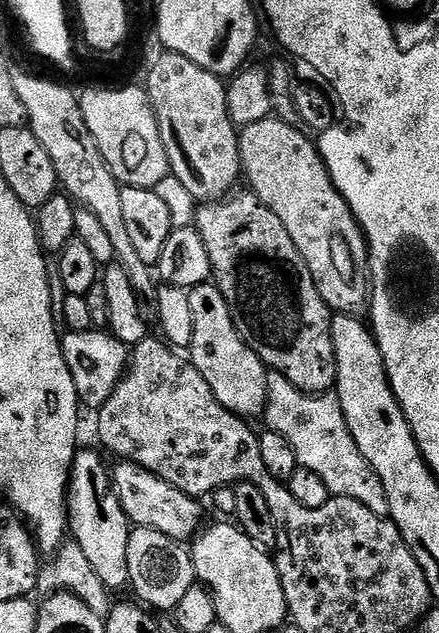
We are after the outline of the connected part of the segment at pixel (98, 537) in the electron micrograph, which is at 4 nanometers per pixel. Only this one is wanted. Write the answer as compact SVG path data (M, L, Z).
M79 450L75 453L71 483L67 486L67 515L70 535L93 565L97 578L112 590L126 589L129 584L129 534L133 525L115 493L109 464L95 452Z

